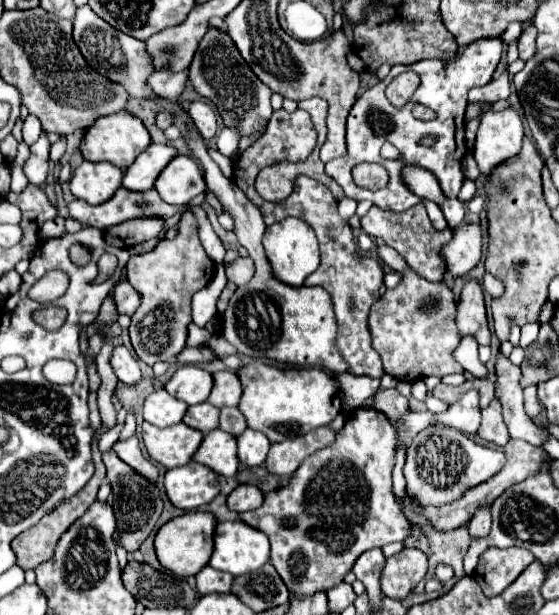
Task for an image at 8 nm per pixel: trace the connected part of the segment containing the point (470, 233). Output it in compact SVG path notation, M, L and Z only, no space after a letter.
M461 224L453 230L453 238L443 246L447 270L453 276L463 276L481 260L483 228L479 224Z

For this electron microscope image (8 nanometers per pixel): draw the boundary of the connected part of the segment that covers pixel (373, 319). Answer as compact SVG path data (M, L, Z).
M378 246L377 254L382 262L401 274L401 282L393 290L387 290L379 302L375 302L369 316L373 344L383 360L385 372L409 382L427 376L443 378L447 374L463 372L463 368L451 360L451 352L461 342L455 326L455 298L451 288L443 282L429 282L413 272L389 246Z

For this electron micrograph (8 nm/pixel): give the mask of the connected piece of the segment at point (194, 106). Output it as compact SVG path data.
M201 100L189 104L189 116L203 138L213 138L218 130L215 112Z

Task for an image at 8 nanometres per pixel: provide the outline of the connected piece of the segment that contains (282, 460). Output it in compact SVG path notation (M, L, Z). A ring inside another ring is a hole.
M323 426L323 428L317 428L315 432L309 432L307 436L299 440L284 440L279 444L273 444L265 460L265 466L271 474L291 476L299 468L299 464L307 456L311 456L311 452L331 444L333 440L335 440L335 432Z

